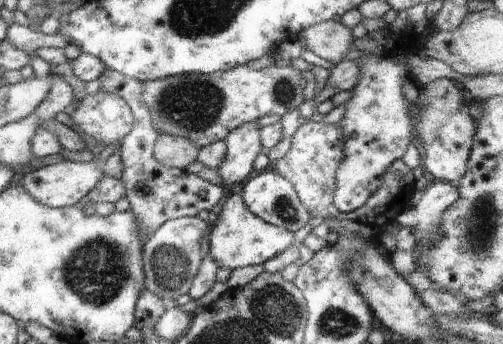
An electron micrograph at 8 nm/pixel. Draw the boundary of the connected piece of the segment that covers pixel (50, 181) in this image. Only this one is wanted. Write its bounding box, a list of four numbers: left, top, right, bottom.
[24,146,114,208]

